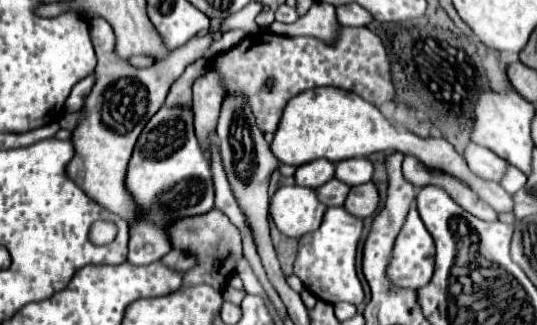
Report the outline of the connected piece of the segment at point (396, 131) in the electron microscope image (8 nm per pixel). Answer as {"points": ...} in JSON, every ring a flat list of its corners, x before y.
{"points":[[337,87,309,89,289,99,271,143,271,151,279,159,279,163,293,167,305,165,315,159,327,159,335,163,389,149,413,155,421,159,425,166,441,169,447,175,459,175,459,179,465,181,465,185,469,185,479,195,479,199,489,203,497,213,513,211,511,195,499,183,473,175,465,159,444,138,419,137,411,131,405,129,401,131,399,127,391,125,375,105,367,103,365,99,361,99,351,91,343,91]]}

